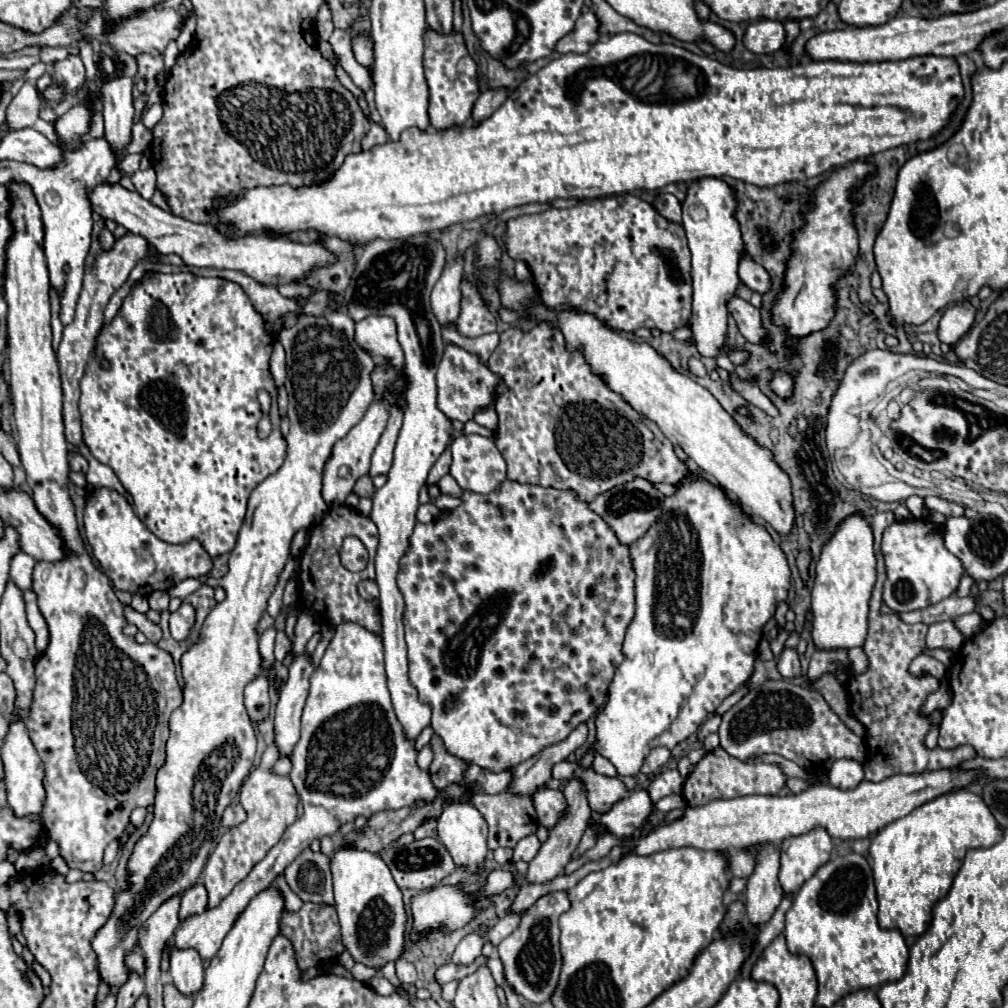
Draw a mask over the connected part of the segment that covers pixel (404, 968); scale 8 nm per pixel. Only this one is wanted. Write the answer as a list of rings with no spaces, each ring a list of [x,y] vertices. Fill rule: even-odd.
[[[404,958],[396,960],[396,974],[398,974],[398,980],[402,984],[414,984],[416,982],[416,968],[412,962],[408,962]]]

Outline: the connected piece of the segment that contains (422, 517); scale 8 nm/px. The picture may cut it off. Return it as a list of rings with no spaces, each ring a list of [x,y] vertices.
[[[428,502],[428,504],[424,504],[424,506],[420,506],[420,508],[418,508],[416,520],[418,520],[418,522],[424,522],[424,524],[428,524],[428,522],[436,520],[438,516],[440,516],[440,510],[438,510],[438,506],[436,506],[434,502]]]

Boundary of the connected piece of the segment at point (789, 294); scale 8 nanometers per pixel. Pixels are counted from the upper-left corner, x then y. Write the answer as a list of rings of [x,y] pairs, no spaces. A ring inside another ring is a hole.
[[[850,162],[844,168],[832,172],[832,178],[822,182],[814,192],[814,208],[806,212],[806,224],[794,238],[794,254],[786,270],[786,288],[774,306],[774,322],[788,328],[792,336],[806,336],[824,328],[834,316],[834,292],[832,284],[854,266],[858,256],[858,236],[852,224],[852,204],[848,202],[848,190],[866,174],[872,174],[874,166],[868,162]]]

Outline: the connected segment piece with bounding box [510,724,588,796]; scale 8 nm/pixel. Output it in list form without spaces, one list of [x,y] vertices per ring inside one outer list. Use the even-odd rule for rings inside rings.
[[[578,724],[560,744],[548,746],[542,752],[538,752],[536,756],[532,756],[532,760],[526,760],[524,764],[518,764],[514,768],[514,780],[510,784],[510,790],[516,794],[532,794],[538,786],[546,784],[550,780],[550,770],[556,762],[568,758],[576,748],[580,748],[586,742],[588,736],[588,728],[586,724]]]

